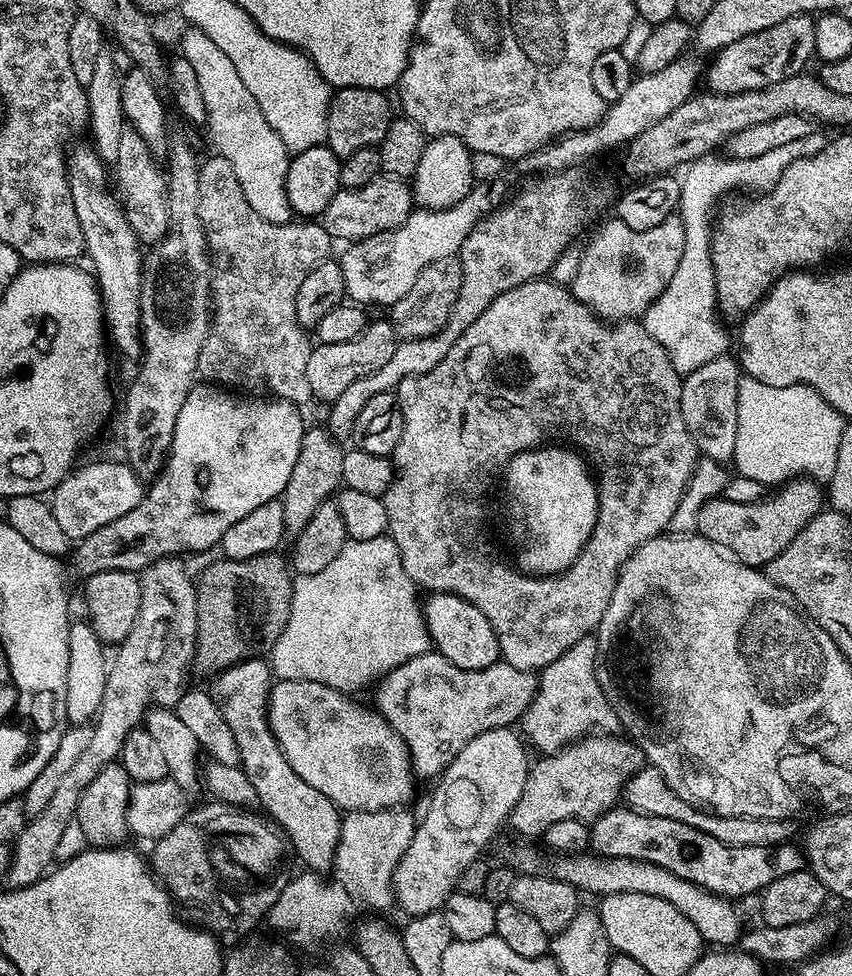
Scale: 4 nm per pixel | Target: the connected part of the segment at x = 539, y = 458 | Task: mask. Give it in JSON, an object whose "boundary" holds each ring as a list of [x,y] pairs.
{"boundary":[[[568,446],[533,448],[530,452],[520,452],[506,465],[502,472],[503,480],[508,512],[516,519],[516,528],[520,531],[519,567],[537,576],[555,576],[557,572],[566,571],[586,546],[598,514],[596,480],[590,475],[585,459]]]}

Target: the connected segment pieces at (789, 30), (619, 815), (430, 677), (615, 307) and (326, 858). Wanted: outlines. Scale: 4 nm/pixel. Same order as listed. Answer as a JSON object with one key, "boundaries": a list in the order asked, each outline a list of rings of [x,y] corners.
{"boundaries":[[[[811,15],[791,16],[786,22],[778,22],[778,26],[770,26],[761,32],[746,34],[746,38],[738,38],[738,42],[730,42],[730,46],[721,48],[711,57],[712,65],[707,65],[707,87],[722,95],[738,94],[750,90],[762,90],[772,86],[774,82],[782,82],[788,76],[795,76],[800,68],[814,56],[815,19]]],[[[613,806],[590,824],[590,848],[593,853],[601,857],[645,860],[678,874],[678,878],[694,882],[707,892],[723,894],[728,898],[755,897],[778,878],[805,871],[806,857],[797,845],[795,848],[792,844],[730,846],[718,842],[718,838],[710,838],[710,834],[696,830],[686,822],[647,816],[627,806]]],[[[429,650],[410,658],[410,662],[402,662],[402,666],[392,668],[380,677],[375,685],[375,711],[386,718],[386,722],[404,740],[408,754],[412,758],[412,771],[417,777],[439,777],[448,767],[448,763],[457,756],[470,742],[470,738],[478,738],[486,730],[507,728],[515,725],[523,717],[524,711],[536,693],[537,673],[518,670],[514,666],[497,662],[482,670],[462,670],[454,666],[441,652]]],[[[673,214],[650,230],[630,230],[621,220],[609,220],[581,254],[570,291],[602,320],[636,320],[643,317],[662,290],[666,290],[670,278],[674,278],[674,270],[678,270],[678,262],[682,262],[682,250],[686,246],[685,221]]],[[[264,658],[241,660],[239,664],[225,668],[223,672],[215,673],[211,680],[212,697],[216,699],[216,705],[222,710],[222,718],[226,718],[230,730],[234,730],[234,742],[238,742],[240,751],[240,767],[244,769],[254,786],[259,807],[264,807],[280,823],[279,831],[283,833],[286,840],[288,835],[293,850],[304,859],[305,869],[317,874],[331,873],[336,862],[336,847],[340,841],[342,812],[333,800],[326,798],[326,794],[322,794],[322,790],[314,790],[310,782],[302,782],[302,778],[294,774],[290,762],[278,746],[272,727],[268,724],[268,697],[272,694],[274,683],[269,661]]]]}

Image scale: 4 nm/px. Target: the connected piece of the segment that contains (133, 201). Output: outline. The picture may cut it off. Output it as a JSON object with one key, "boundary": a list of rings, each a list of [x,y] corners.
{"boundary":[[[131,126],[122,130],[118,145],[118,158],[114,161],[114,184],[122,197],[122,214],[130,222],[141,245],[151,246],[168,233],[170,210],[168,209],[168,176],[158,161],[157,153],[146,146],[142,134]]]}

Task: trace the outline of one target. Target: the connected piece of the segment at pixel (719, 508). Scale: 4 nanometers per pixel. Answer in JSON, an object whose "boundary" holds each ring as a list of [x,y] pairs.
{"boundary":[[[807,478],[789,480],[773,492],[776,492],[773,496],[765,495],[763,499],[754,501],[753,504],[732,502],[723,498],[706,501],[698,510],[696,532],[705,536],[710,542],[726,546],[726,550],[733,552],[743,564],[767,566],[774,558],[778,558],[778,554],[782,554],[782,550],[786,550],[786,546],[790,546],[790,542],[795,536],[820,513],[826,504],[825,489],[817,481]]]}

